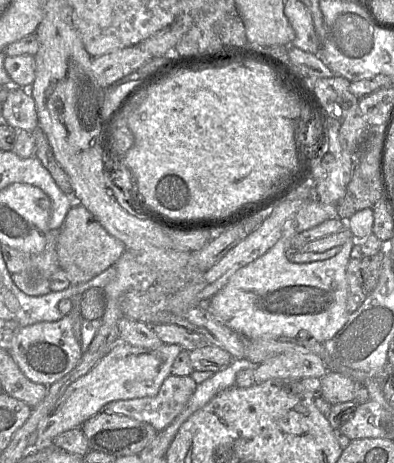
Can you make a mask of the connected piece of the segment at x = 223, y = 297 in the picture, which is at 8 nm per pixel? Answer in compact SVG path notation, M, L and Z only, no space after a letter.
M316 198L306 200L299 210L285 222L282 235L277 243L266 254L234 273L227 284L205 304L206 311L246 339L294 339L298 338L300 333L307 333L308 336L323 344L333 338L349 319L346 268L351 259L350 253L353 245L358 240L354 237L349 239L342 245L337 255L323 261L299 264L290 262L286 257L291 240L295 235L332 218L338 218L337 205L323 204Z

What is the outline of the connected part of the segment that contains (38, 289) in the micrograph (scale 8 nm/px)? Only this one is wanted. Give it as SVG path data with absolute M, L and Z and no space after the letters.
M60 229L49 230L46 245L41 253L32 254L24 270L12 274L17 288L29 296L42 296L49 293L52 274L61 269L56 251Z

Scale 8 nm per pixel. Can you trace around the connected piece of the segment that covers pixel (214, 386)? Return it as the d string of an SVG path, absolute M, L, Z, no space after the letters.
M244 358L233 360L230 366L219 372L194 371L190 376L197 384L196 390L183 411L166 429L161 431L163 436L166 436L169 440L173 440L180 426L194 412L205 406L220 391L235 385L238 372L248 368L255 369L257 365Z

